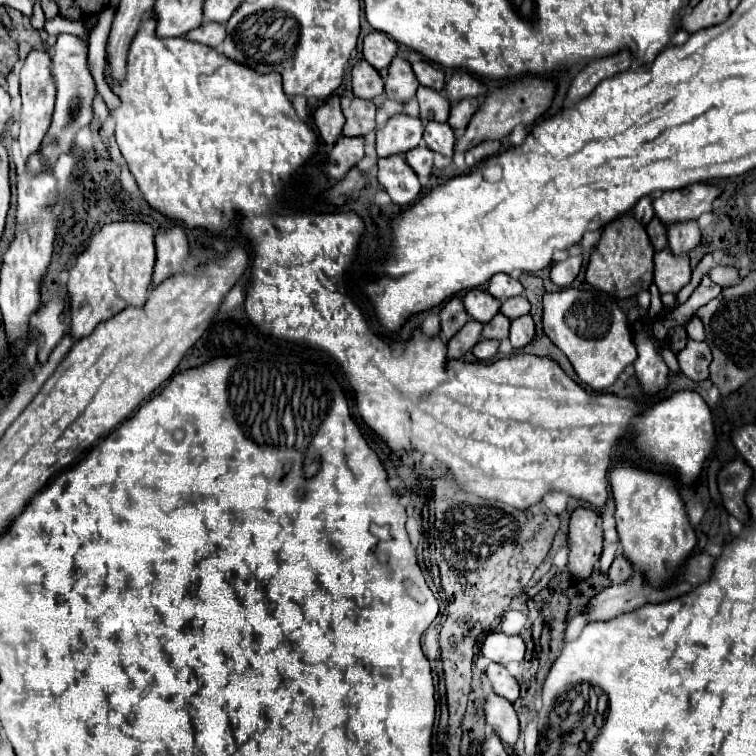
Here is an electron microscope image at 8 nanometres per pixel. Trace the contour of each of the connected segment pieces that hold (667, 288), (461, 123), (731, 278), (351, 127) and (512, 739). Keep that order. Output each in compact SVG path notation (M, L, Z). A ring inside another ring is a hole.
M670 248L654 254L654 282L662 294L678 294L692 276L688 256L670 254Z
M464 98L464 100L458 100L452 104L452 110L450 110L450 118L448 118L448 124L452 128L466 128L472 114L476 112L478 108L478 100L476 98Z
M714 266L710 272L708 272L710 280L718 286L732 286L732 284L738 284L740 278L738 278L738 270L736 268L728 268L728 266Z
M354 98L352 104L350 104L350 108L344 110L344 116L346 116L346 124L344 124L342 136L366 136L376 126L376 104L372 100Z
M490 692L490 696L486 698L486 704L484 704L484 714L486 714L486 722L494 728L494 732L500 736L500 740L506 746L514 746L518 740L520 724L518 724L518 716L516 716L512 704L506 698Z

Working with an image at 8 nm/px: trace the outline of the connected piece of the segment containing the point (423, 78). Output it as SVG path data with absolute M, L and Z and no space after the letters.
M426 60L414 62L412 68L414 68L414 74L416 74L416 78L418 78L418 82L422 86L428 86L428 88L432 88L436 92L444 90L444 86L446 86L446 74L444 74L444 70L436 68L434 64L430 64Z

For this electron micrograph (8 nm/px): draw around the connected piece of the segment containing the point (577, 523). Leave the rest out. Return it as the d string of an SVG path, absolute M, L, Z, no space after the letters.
M576 508L570 518L568 570L574 578L588 578L602 554L602 518L592 508Z

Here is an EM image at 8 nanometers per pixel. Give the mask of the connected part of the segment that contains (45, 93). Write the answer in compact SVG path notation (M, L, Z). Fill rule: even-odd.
M32 50L26 56L26 62L20 70L20 94L22 94L22 110L20 110L20 150L22 158L28 158L30 154L38 152L38 146L42 144L42 138L46 136L46 130L50 128L50 118L54 110L54 80L50 78L50 56L46 50Z

